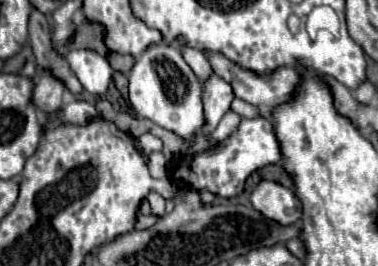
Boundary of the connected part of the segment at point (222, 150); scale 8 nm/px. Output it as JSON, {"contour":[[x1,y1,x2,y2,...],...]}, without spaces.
{"contour":[[262,116,260,118,244,118,240,122,240,128,230,138,220,142,216,148,208,150,208,154,204,152,198,156,184,158,170,172,170,178,184,180,194,190,208,188,212,194,218,194,222,198,232,198,244,190,244,182,254,170,270,166,270,164,278,164,278,162,282,162,282,150,278,146,278,138,274,134,272,122]]}

